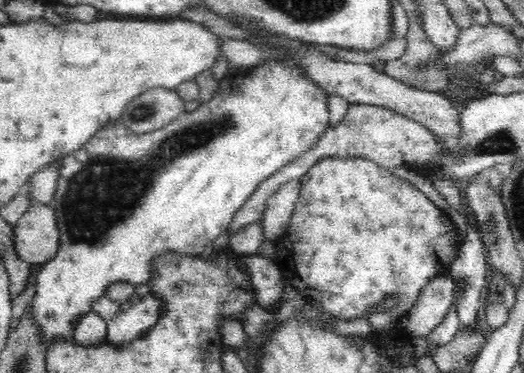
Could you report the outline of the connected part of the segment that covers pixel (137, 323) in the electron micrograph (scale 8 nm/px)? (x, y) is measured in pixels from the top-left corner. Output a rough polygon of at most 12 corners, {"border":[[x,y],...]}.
{"border":[[150,291],[106,319],[107,341],[128,345],[160,317]]}

